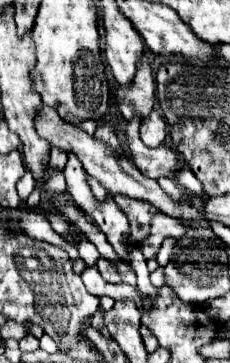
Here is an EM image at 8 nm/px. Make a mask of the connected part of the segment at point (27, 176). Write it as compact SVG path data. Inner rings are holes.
M26 170L23 177L17 183L17 192L19 197L23 202L25 202L30 194L34 191L36 181L33 178L32 173L29 170Z

